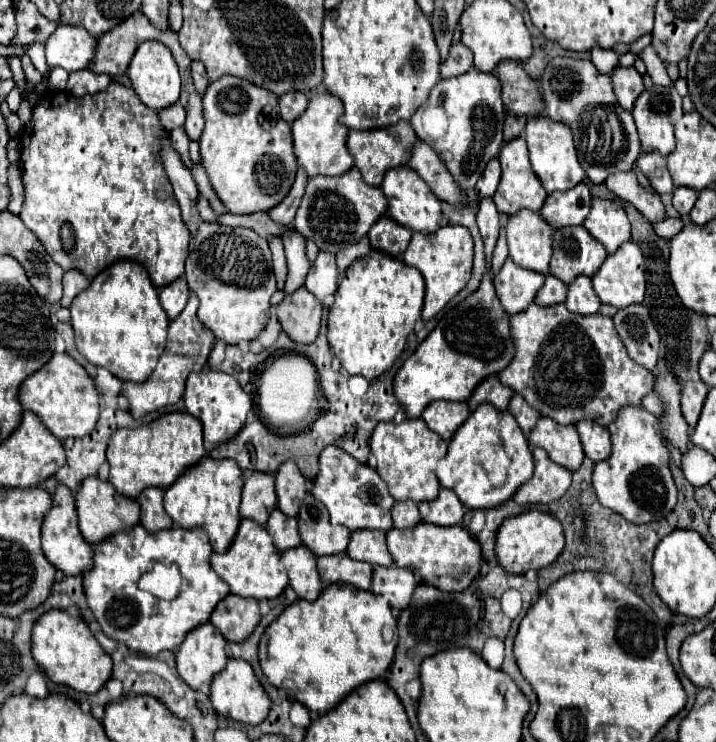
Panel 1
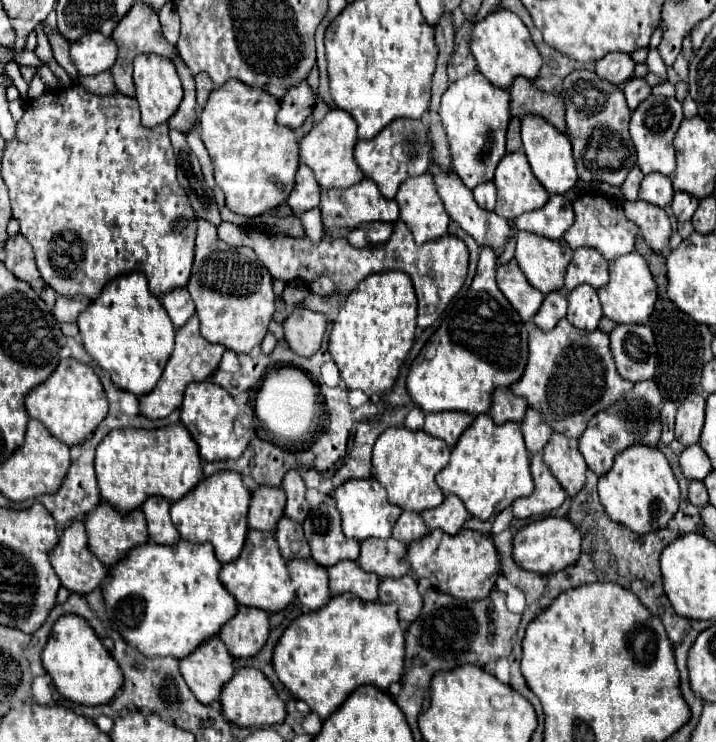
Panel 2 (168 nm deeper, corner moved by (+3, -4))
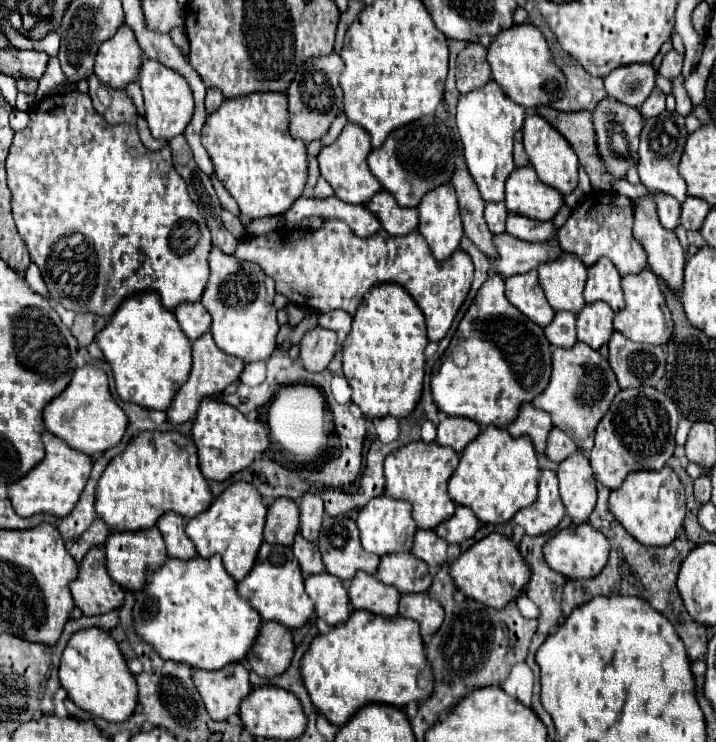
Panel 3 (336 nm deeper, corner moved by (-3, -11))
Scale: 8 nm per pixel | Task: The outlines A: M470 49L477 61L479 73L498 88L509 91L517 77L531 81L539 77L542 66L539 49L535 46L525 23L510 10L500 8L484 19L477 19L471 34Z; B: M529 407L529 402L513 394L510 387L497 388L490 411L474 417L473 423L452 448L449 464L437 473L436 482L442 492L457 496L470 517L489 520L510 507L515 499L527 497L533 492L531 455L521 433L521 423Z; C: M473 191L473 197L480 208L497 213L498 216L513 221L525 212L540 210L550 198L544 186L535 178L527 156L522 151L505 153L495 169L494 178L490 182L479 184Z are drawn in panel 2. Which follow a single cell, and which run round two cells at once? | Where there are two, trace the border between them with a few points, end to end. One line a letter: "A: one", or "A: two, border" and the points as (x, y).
A: one
B: two, border (488, 412), (496, 423), (505, 423), (507, 421), (517, 421), (520, 423)
C: two, border (491, 181), (494, 183), (496, 190), (494, 210)

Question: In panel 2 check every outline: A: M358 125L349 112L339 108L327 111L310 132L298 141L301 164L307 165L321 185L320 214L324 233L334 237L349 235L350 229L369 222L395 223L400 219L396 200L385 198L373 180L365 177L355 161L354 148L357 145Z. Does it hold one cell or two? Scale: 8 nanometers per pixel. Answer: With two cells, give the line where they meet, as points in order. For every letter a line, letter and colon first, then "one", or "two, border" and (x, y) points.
A: two, border (365, 177), (346, 187), (322, 189)

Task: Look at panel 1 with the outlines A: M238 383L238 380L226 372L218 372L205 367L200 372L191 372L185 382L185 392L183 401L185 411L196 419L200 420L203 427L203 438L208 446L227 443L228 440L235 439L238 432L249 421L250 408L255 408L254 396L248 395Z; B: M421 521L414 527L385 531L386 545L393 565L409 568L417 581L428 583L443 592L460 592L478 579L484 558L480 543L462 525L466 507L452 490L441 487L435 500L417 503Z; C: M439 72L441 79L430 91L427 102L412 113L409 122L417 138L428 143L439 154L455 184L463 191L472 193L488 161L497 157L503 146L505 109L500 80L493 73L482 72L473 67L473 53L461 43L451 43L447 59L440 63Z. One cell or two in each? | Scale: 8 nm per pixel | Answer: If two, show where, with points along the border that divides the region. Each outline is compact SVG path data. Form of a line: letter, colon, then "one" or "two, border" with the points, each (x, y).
A: one
B: two, border (421, 521), (438, 525), (461, 524)
C: two, border (473, 67), (458, 75), (441, 79)

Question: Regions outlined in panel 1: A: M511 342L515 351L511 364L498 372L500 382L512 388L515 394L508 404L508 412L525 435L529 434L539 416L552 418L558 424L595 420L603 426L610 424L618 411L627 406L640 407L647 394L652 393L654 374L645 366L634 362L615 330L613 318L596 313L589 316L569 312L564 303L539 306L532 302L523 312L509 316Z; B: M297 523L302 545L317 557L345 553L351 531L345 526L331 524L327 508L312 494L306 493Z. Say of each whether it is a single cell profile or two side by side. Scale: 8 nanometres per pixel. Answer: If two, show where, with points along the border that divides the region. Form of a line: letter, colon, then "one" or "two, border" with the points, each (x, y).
A: two, border (515, 393), (518, 393), (541, 415)
B: one

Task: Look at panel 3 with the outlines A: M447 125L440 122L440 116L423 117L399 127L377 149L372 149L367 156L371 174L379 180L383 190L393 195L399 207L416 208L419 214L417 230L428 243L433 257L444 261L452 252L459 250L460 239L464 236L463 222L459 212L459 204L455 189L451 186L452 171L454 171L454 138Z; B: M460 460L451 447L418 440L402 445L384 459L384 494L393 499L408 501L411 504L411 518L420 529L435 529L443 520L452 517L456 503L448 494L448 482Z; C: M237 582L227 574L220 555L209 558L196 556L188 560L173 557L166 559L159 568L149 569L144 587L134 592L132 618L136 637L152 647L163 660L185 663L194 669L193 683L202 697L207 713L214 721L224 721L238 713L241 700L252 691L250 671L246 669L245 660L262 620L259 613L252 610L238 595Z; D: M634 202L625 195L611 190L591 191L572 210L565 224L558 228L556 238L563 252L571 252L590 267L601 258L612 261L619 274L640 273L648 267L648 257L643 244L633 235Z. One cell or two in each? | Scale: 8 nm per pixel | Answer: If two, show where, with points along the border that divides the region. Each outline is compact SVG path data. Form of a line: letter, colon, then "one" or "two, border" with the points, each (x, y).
A: two, border (449, 184), (444, 183), (429, 190), (419, 200), (416, 207)
B: one
C: two, border (244, 662), (229, 662), (217, 669), (194, 670)
D: one

